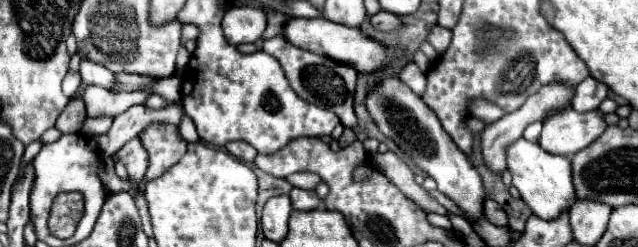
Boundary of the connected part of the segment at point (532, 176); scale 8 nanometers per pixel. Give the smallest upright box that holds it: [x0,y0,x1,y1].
[508,138,578,220]

